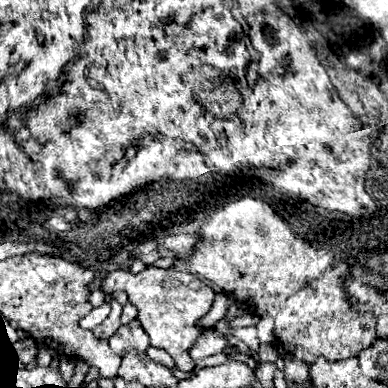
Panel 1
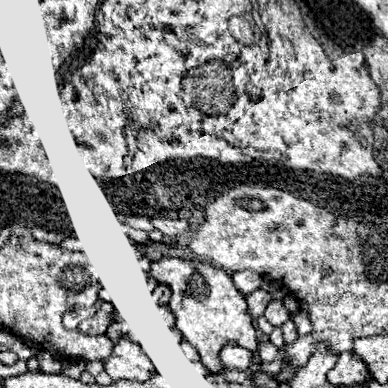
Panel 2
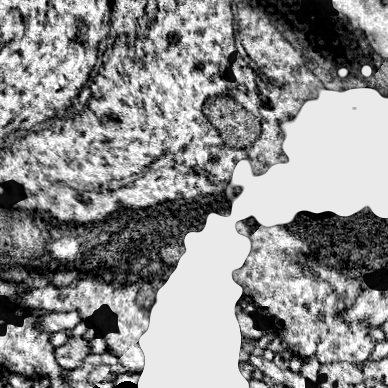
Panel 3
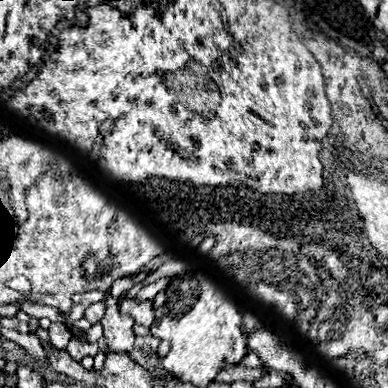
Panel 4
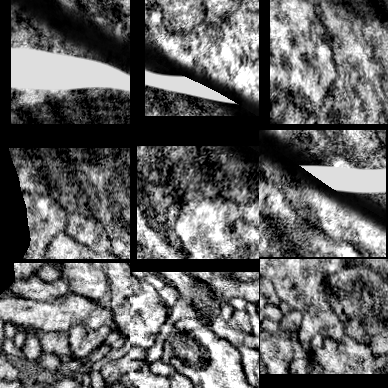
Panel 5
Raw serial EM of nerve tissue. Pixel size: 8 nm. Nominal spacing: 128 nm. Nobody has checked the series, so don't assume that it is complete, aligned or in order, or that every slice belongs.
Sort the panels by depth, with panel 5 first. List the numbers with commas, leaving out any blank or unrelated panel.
5, 4, 2, 1, 3

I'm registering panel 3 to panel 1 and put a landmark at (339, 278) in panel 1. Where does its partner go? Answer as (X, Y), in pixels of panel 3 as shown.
(343, 266)

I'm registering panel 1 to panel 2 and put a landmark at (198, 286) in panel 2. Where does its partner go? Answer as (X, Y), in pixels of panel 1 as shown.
(175, 298)

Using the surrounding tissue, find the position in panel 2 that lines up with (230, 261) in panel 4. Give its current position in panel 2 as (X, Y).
(281, 218)

